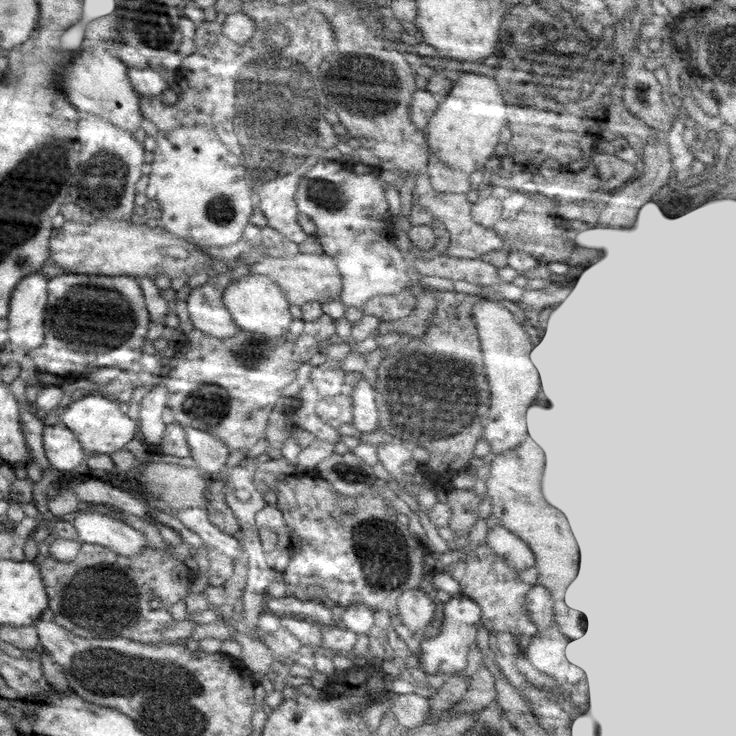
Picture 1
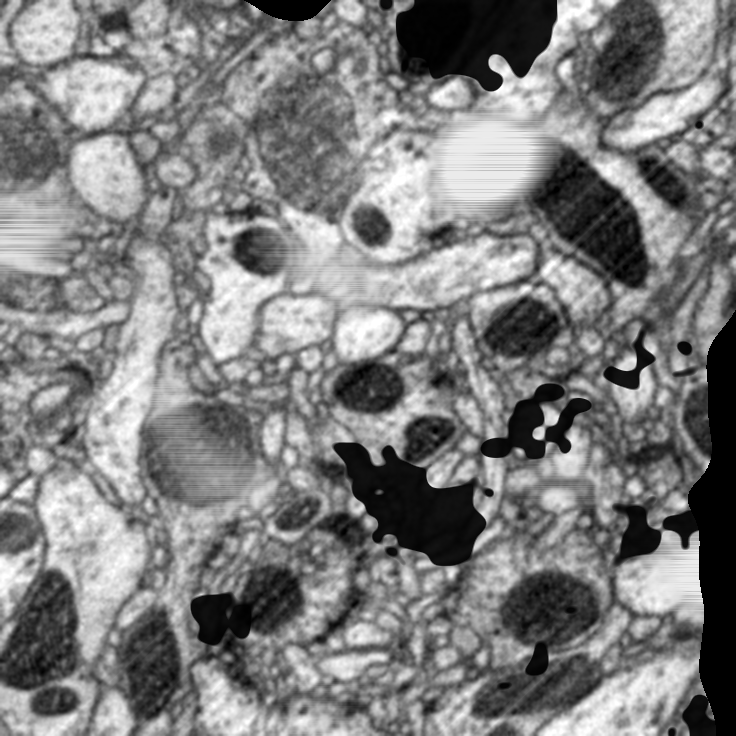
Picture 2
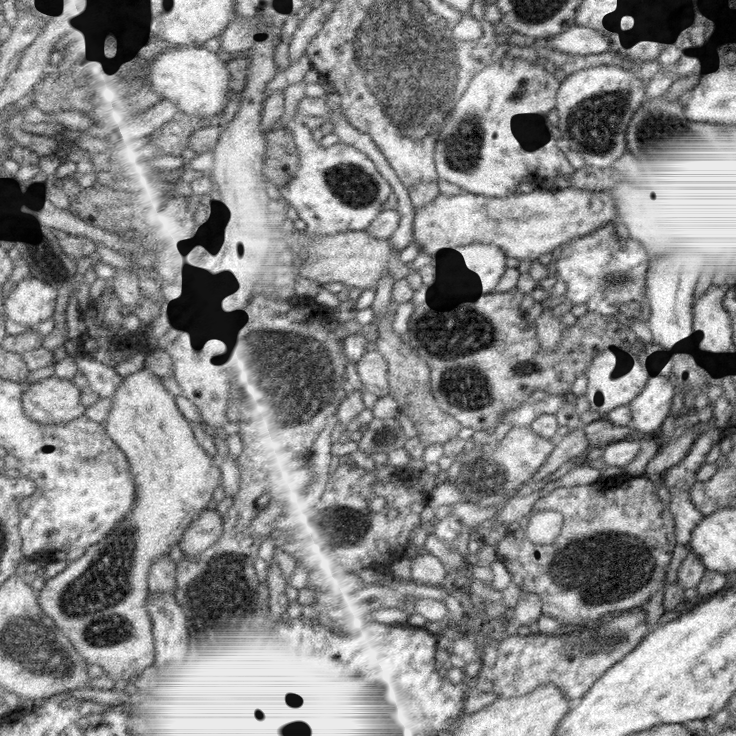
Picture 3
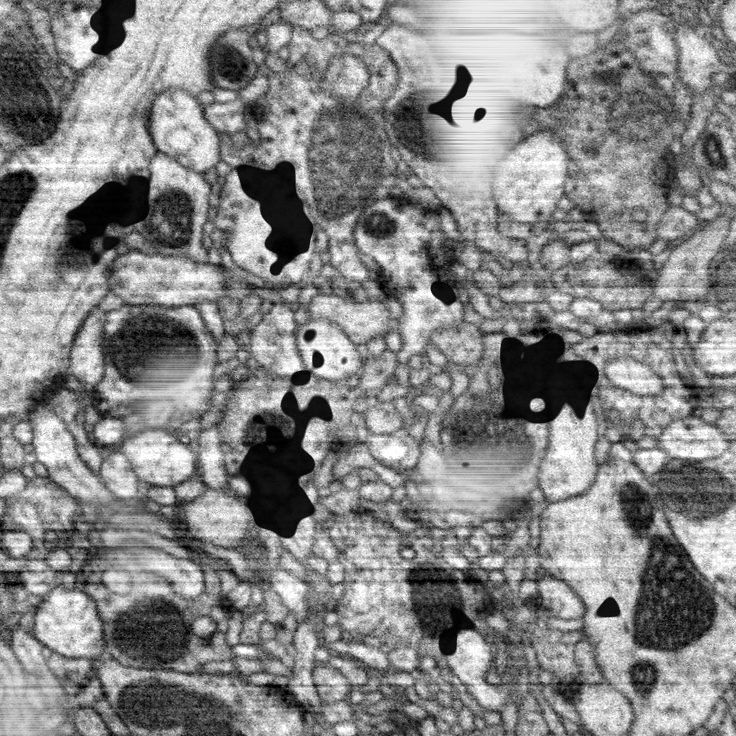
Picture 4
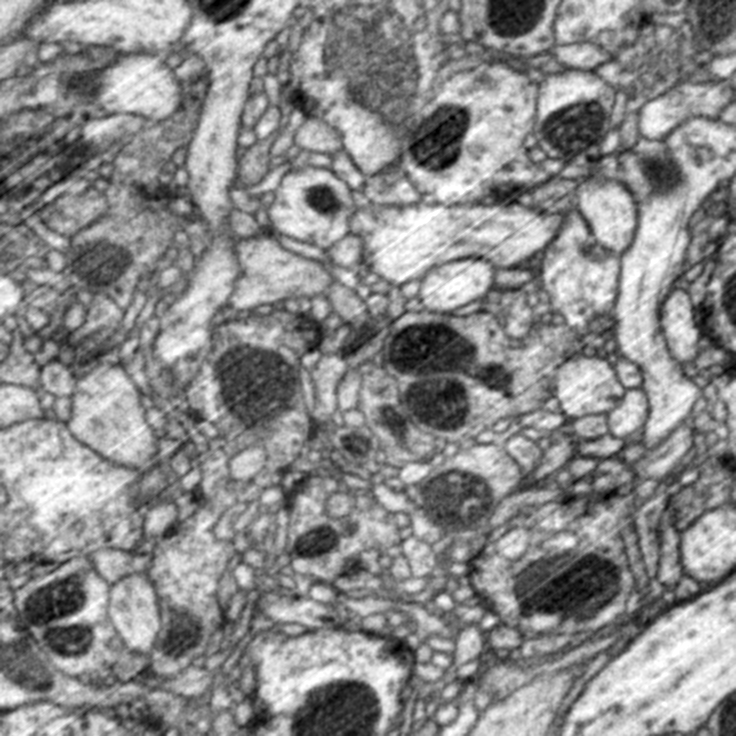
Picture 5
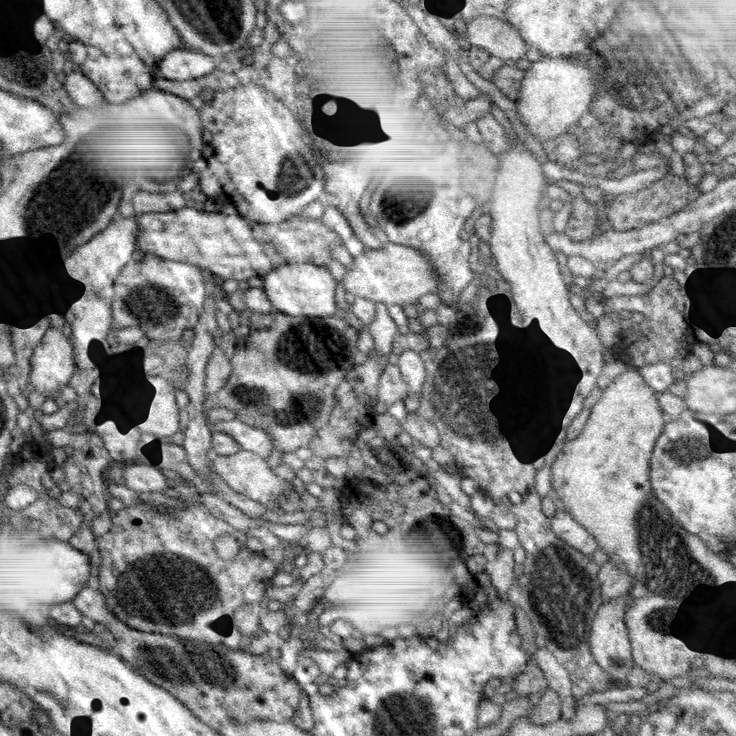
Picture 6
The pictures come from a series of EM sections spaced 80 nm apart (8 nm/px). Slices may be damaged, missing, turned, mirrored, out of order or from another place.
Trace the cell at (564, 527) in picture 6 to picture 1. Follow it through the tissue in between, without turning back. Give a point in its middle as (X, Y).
(506, 546)

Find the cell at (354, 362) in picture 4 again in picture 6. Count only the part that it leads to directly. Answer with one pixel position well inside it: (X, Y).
(297, 290)

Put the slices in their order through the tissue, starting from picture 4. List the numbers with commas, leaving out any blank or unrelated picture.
4, 1, 2, 6, 3, 5

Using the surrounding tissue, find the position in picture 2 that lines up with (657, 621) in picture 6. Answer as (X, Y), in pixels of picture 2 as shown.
(58, 701)

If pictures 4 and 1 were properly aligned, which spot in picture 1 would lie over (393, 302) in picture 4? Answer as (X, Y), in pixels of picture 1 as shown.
(329, 263)

